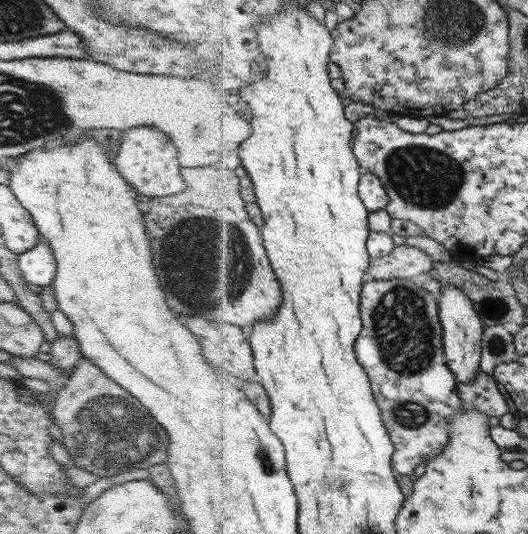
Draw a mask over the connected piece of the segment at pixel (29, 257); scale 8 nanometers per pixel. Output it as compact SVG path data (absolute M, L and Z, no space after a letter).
M39 234L38 242L26 252L17 255L23 279L34 289L51 285L56 276L56 259L49 242Z

